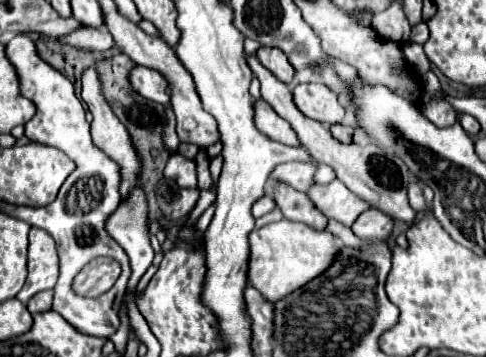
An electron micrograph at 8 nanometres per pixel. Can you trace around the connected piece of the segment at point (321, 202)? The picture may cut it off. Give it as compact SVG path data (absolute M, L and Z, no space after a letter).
M339 179L325 187L313 185L307 195L323 211L325 217L333 217L345 227L351 227L355 219L369 207L369 203L355 197Z

